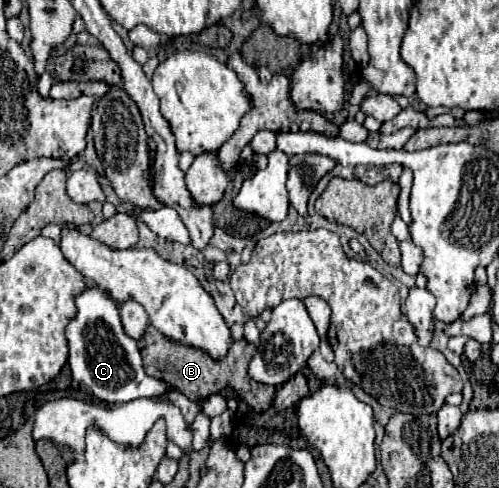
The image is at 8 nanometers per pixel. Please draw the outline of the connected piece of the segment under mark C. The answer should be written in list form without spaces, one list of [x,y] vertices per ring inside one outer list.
[[[89,287],[77,297],[79,313],[67,325],[69,341],[69,367],[73,379],[87,385],[91,393],[105,403],[123,403],[141,397],[159,397],[167,391],[167,385],[159,379],[149,377],[143,371],[137,341],[127,337],[119,319],[117,303],[101,289]]]

